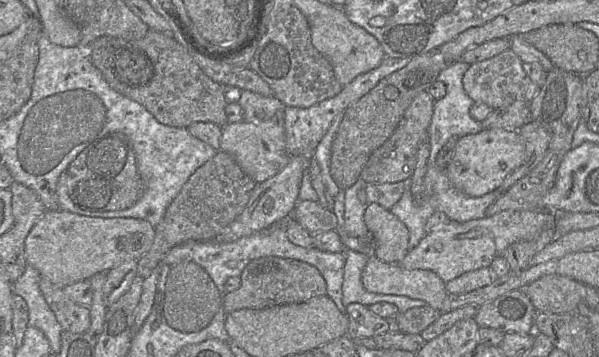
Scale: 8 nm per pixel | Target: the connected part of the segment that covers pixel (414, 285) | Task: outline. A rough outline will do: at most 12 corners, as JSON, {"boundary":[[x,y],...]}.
{"boundary":[[368,257],[371,293],[422,300],[438,312],[448,296],[433,271]]}

